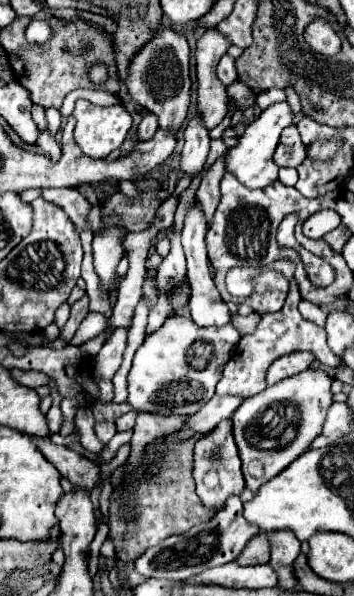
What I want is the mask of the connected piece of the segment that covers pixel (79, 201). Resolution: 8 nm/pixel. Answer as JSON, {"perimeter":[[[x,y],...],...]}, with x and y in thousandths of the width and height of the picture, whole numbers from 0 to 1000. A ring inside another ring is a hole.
{"perimeter":[[[124,315],[119,329],[175,346],[192,366],[209,372],[209,379],[226,379],[232,386],[254,386],[249,359],[260,352],[260,342],[215,315]]]}

